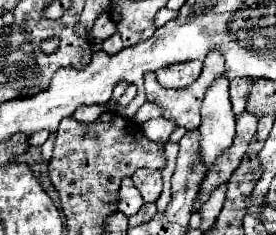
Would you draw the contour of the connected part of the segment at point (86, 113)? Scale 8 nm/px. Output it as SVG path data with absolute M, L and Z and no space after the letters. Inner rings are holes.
M106 103L106 105L90 105L90 107L78 107L76 111L74 111L74 119L78 119L78 121L94 121L96 117L98 117L98 113L102 111L106 111L106 109L112 109L112 105L110 103Z

